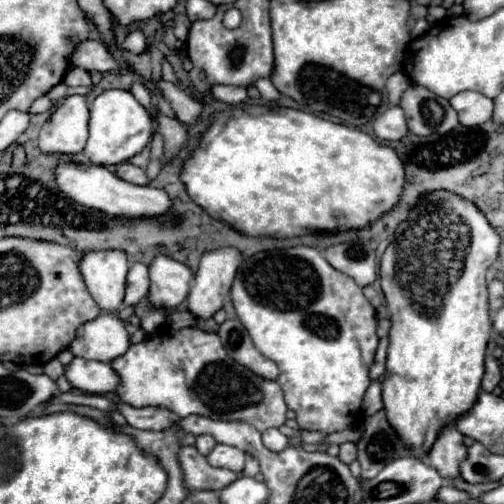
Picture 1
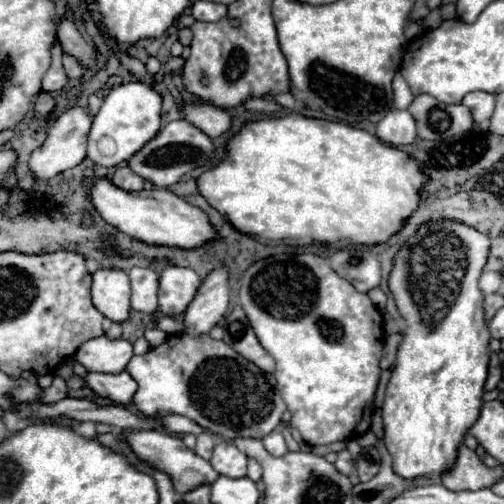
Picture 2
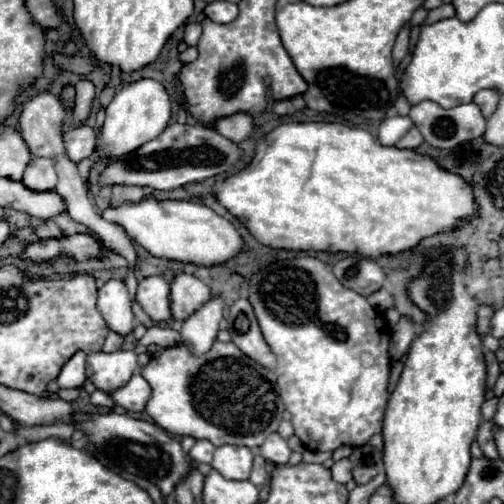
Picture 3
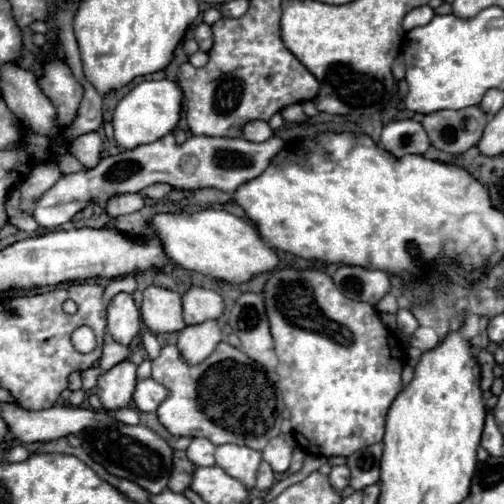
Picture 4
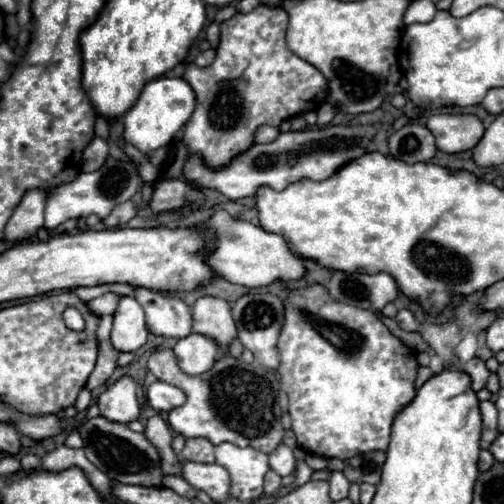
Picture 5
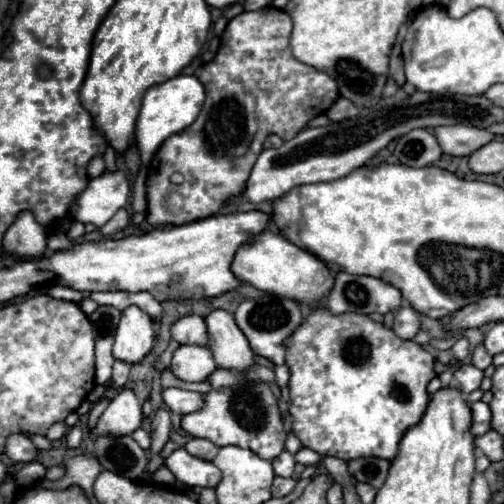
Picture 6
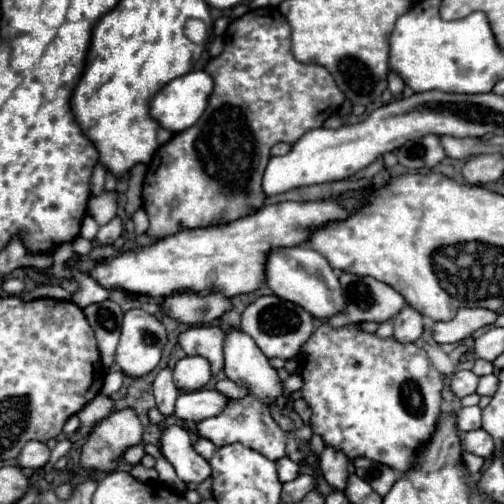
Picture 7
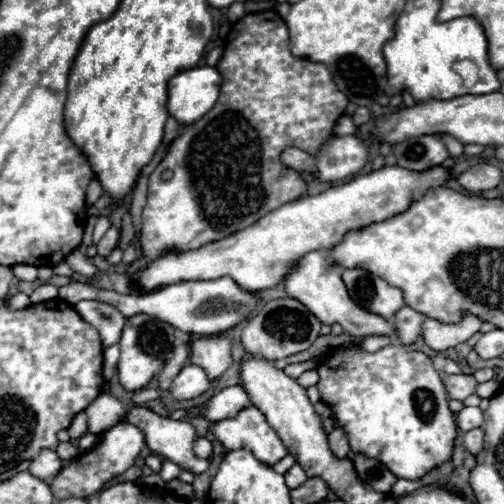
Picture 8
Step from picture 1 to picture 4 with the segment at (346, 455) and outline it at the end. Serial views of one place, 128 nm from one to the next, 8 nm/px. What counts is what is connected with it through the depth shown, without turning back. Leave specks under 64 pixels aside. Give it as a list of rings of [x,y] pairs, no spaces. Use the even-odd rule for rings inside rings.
[[[334,466],[328,478],[330,478],[332,488],[334,488],[336,492],[342,492],[342,490],[348,486],[348,482],[350,482],[350,472],[348,472],[348,466]]]

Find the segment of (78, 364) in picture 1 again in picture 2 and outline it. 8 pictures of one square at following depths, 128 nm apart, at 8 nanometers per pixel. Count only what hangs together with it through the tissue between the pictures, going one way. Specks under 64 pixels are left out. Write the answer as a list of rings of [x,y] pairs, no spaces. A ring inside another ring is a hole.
[[[90,372],[86,376],[84,384],[88,388],[92,388],[96,394],[110,398],[112,402],[122,404],[122,406],[130,406],[132,398],[138,390],[136,380],[128,372],[120,372],[120,374],[94,374],[94,372]]]

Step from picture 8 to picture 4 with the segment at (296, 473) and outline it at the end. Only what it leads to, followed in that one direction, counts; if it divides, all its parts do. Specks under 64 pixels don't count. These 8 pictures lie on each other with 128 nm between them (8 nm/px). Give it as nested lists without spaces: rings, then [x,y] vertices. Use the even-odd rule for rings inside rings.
[[[276,436],[276,440],[270,440],[268,446],[262,450],[262,458],[272,466],[274,472],[286,472],[290,466],[292,448],[286,444],[282,436]]]

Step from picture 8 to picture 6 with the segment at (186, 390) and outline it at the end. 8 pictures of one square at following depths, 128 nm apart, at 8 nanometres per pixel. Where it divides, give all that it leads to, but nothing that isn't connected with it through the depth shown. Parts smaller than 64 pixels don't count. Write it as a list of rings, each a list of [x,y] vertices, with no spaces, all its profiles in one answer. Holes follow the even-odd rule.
[[[180,346],[174,352],[170,370],[176,378],[180,378],[184,382],[202,382],[216,370],[216,362],[212,358],[210,348]]]

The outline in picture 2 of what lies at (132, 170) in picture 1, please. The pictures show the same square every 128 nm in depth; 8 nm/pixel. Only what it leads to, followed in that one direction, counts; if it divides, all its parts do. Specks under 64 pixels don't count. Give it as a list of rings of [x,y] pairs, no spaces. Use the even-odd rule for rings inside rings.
[[[118,168],[112,178],[112,184],[126,192],[138,192],[144,188],[144,180],[140,180],[140,176],[132,174],[130,168]]]

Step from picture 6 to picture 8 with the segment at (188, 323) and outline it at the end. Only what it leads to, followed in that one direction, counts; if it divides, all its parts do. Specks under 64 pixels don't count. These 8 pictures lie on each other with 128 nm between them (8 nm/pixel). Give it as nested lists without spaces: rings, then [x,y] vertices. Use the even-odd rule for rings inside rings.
[[[210,336],[210,338],[196,338],[192,342],[190,362],[204,368],[210,380],[222,376],[232,366],[232,352],[230,342],[224,336]]]

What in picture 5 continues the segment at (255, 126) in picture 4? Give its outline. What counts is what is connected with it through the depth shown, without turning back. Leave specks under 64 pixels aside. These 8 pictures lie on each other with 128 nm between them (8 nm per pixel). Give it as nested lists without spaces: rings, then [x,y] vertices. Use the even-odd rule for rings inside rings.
[[[264,126],[264,128],[258,128],[258,130],[256,130],[254,142],[256,142],[256,144],[270,144],[270,142],[274,142],[278,136],[280,136],[280,130],[278,130],[278,128]]]

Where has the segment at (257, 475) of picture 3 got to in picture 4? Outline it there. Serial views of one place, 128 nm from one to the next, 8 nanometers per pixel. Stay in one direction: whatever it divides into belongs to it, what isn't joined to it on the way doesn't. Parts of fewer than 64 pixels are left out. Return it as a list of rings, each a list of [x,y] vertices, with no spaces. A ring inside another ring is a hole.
[[[262,462],[262,464],[260,464],[260,472],[258,472],[258,484],[256,484],[256,490],[266,492],[266,490],[270,490],[270,488],[274,486],[274,482],[276,482],[274,470],[270,468],[268,462]]]

